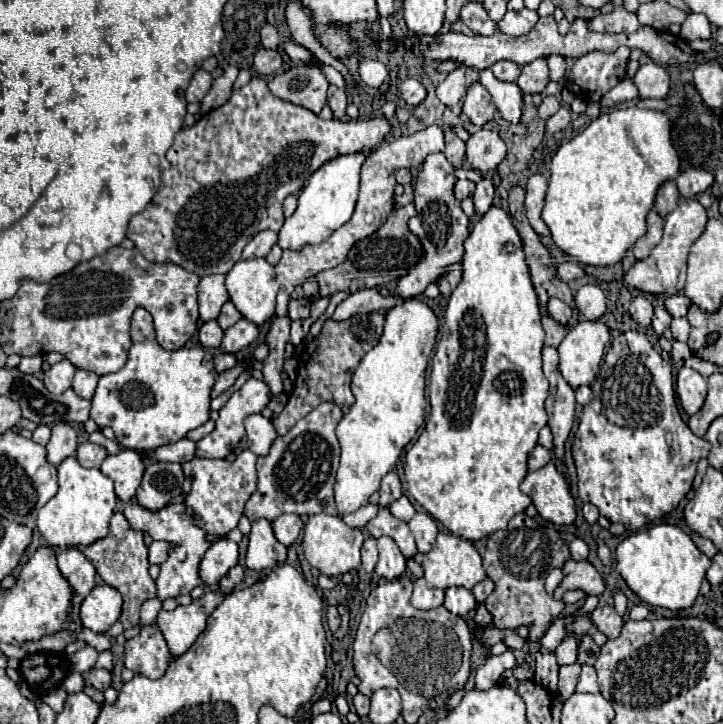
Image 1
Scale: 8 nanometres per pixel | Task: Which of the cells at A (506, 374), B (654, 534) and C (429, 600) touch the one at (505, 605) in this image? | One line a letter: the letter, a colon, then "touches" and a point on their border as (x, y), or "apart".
A: touches (507, 525)
B: apart
C: apart

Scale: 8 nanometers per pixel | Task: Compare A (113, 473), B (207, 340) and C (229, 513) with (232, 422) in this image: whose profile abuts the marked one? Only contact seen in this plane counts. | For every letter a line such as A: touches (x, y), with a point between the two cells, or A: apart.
A: apart
B: apart
C: touches (210, 458)

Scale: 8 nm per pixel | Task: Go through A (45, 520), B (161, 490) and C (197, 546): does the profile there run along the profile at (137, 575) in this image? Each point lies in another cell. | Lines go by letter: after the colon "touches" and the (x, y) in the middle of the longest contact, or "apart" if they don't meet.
A: touches (101, 537)
B: apart
C: touches (130, 524)

